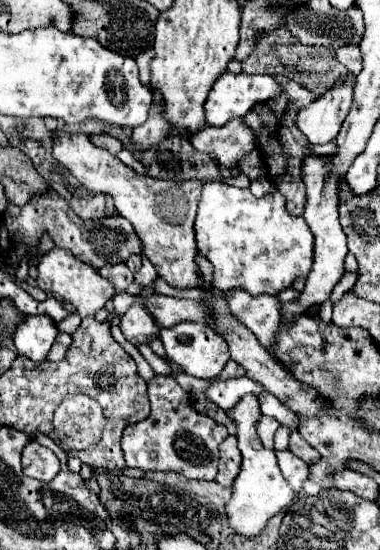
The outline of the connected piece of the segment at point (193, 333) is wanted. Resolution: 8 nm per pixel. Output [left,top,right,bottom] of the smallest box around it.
[160,323,230,377]

